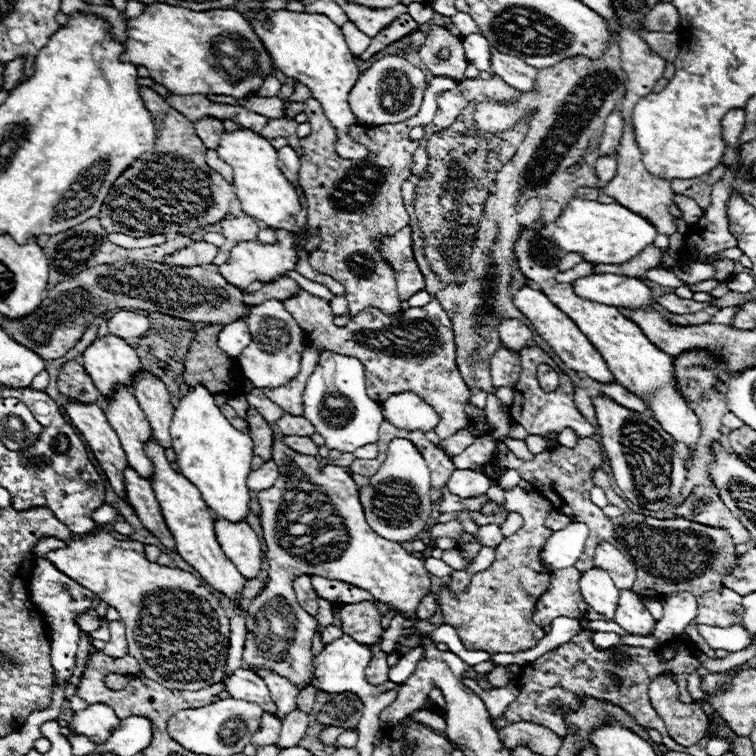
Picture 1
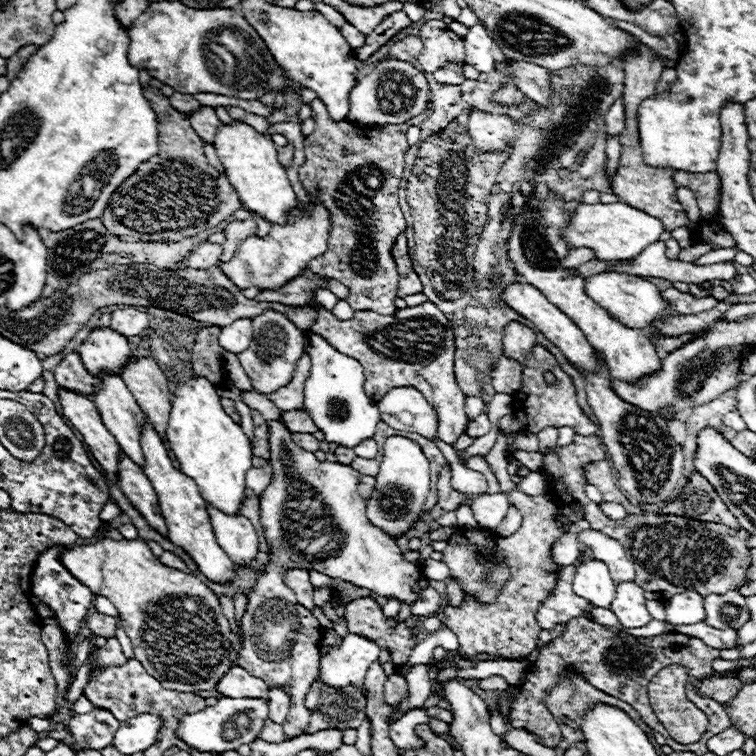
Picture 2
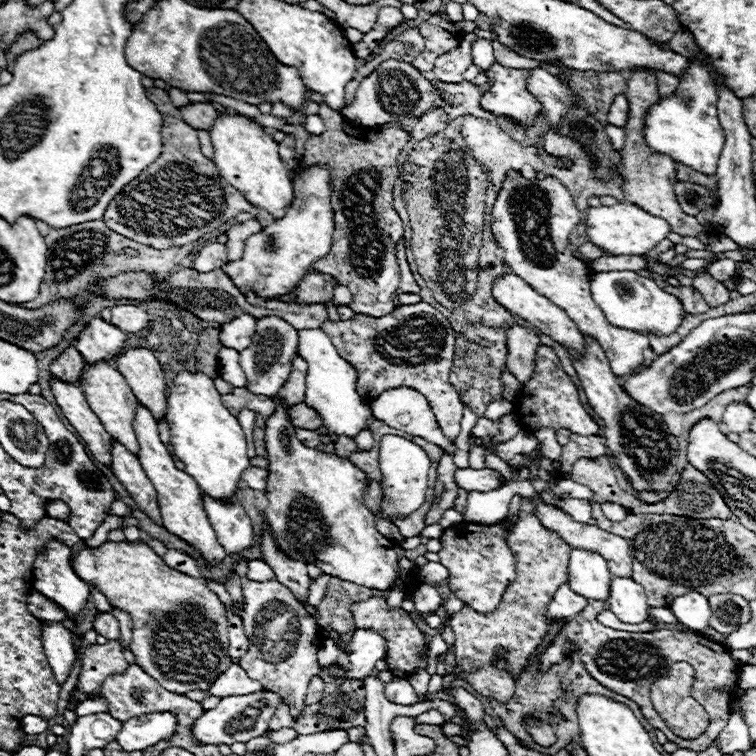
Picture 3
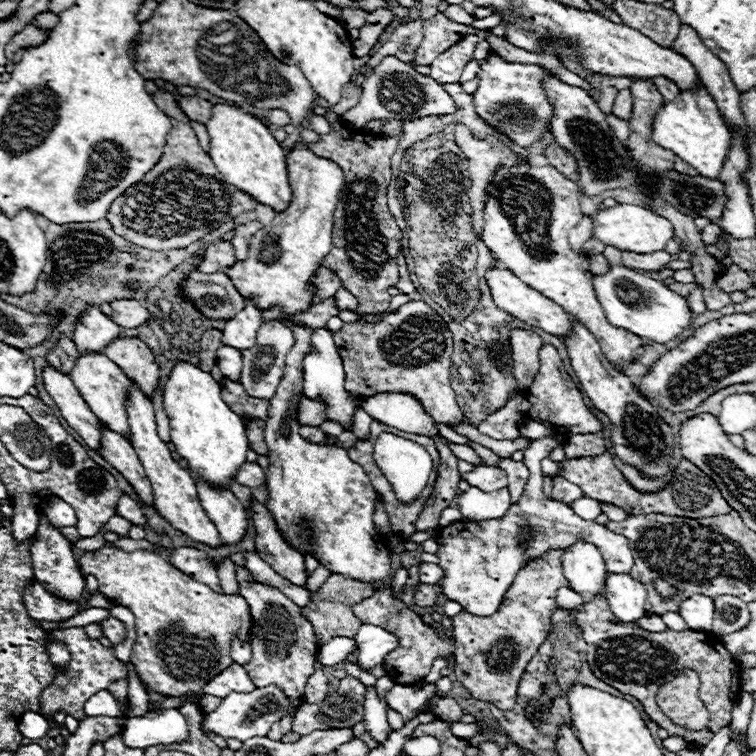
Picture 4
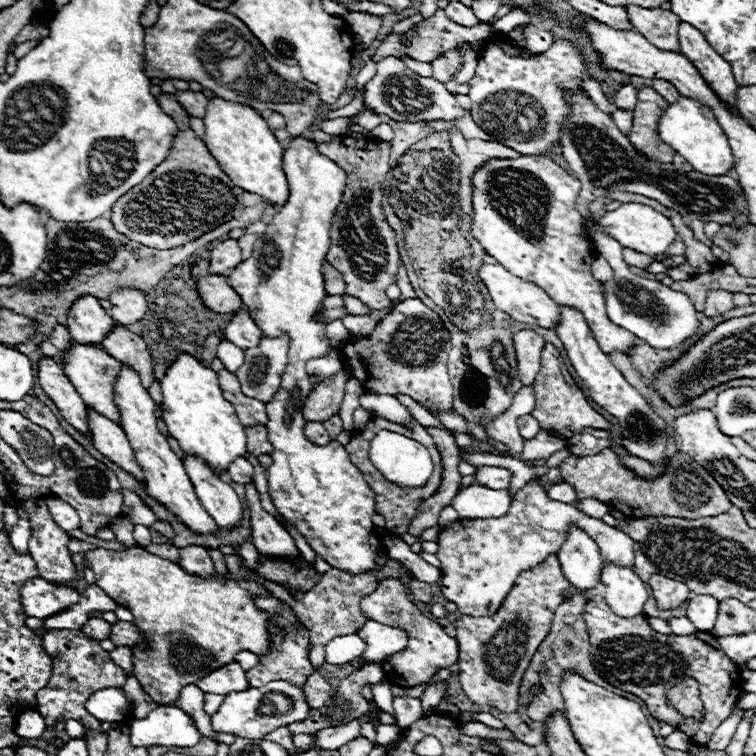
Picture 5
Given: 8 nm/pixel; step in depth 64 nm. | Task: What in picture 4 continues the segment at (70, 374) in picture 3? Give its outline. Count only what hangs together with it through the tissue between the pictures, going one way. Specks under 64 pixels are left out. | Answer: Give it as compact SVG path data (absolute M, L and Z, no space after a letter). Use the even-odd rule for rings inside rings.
M62 336L58 348L54 348L54 350L46 356L48 364L50 364L52 368L56 368L58 372L62 372L62 374L70 374L70 370L74 368L74 364L76 364L78 358L80 358L80 354L78 354L78 350L76 350L76 344L74 344L68 336Z

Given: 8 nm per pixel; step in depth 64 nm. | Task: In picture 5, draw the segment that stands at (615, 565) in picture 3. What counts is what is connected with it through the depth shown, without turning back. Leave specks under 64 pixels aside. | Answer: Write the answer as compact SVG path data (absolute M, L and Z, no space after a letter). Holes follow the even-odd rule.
M540 432L536 438L532 440L526 440L524 442L524 450L522 450L522 462L532 466L534 468L534 462L544 458L544 456L552 456L554 452L566 448L566 440L560 438L558 434L552 434L552 432ZM532 478L514 498L506 516L484 520L458 520L452 526L444 526L438 536L440 558L440 590L458 606L458 614L468 616L492 616L514 586L516 576L522 570L544 562L548 554L556 554L568 538L570 526L582 528L600 548L604 562L616 566L630 566L634 562L634 542L628 534L604 524L598 518L590 518L578 512L572 504L556 502L546 496L546 490Z

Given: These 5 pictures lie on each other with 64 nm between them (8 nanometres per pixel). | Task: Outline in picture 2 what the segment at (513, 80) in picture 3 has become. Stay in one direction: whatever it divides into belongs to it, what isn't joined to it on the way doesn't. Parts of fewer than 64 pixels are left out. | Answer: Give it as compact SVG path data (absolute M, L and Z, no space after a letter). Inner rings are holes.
M506 80L506 88L498 90L498 92L492 96L492 100L494 100L494 102L500 102L500 104L512 106L512 104L522 104L524 94L520 94L520 92L516 90L516 86L512 86L512 82Z

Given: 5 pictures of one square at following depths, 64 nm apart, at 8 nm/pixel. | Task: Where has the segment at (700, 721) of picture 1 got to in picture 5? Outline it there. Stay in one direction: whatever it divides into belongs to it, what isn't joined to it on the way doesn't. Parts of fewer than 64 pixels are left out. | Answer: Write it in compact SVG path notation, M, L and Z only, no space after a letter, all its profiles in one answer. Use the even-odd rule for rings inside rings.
M694 678L680 680L676 686L672 686L668 690L666 698L682 716L694 718L694 720L702 720L704 718L704 706L702 706L698 684L696 684Z

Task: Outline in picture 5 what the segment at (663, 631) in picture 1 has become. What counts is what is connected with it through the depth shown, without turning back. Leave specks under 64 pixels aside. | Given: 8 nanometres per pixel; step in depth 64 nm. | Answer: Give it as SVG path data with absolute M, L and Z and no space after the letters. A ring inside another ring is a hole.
M706 594L694 596L686 604L686 618L698 628L698 630L712 630L718 614L718 600Z

